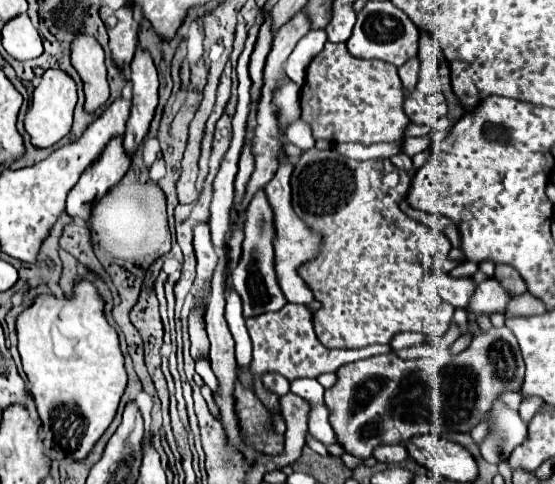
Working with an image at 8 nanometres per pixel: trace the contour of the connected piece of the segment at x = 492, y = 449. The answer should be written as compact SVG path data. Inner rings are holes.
M494 407L488 415L488 421L492 423L492 433L480 445L480 453L488 463L498 465L502 459L508 459L514 447L526 439L528 427L522 423L516 411L506 407Z

